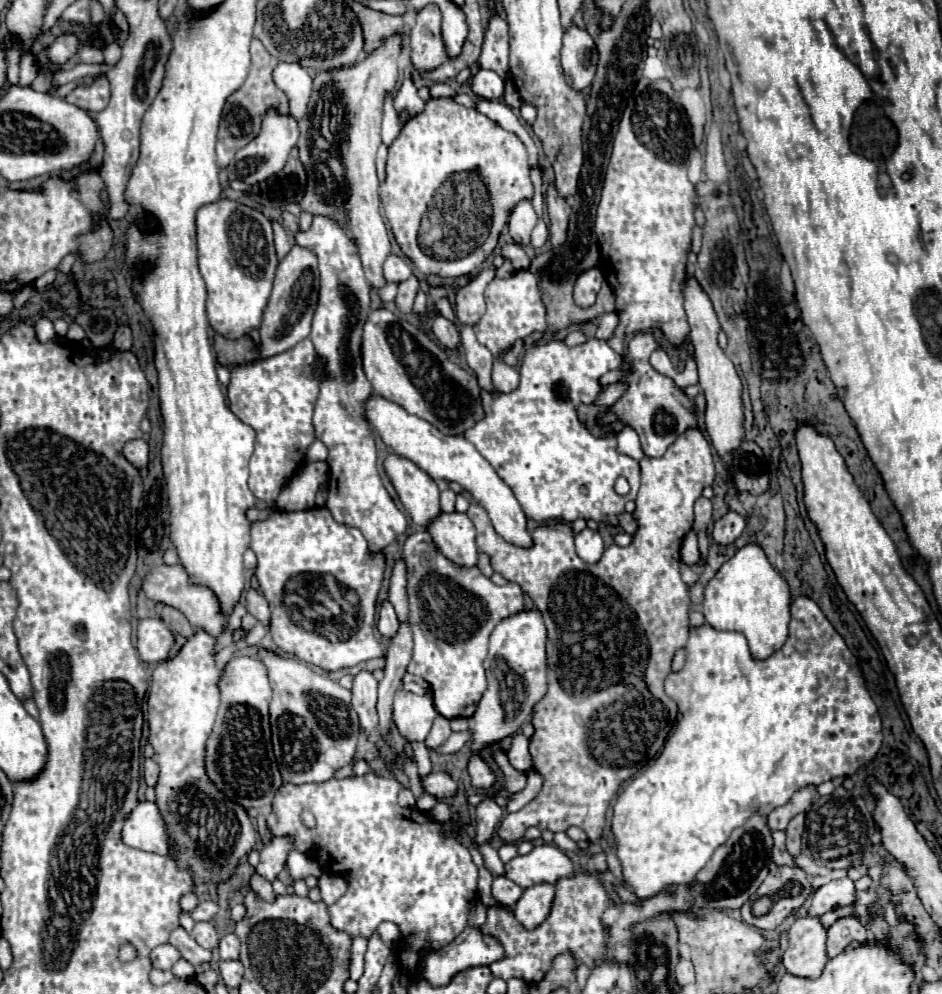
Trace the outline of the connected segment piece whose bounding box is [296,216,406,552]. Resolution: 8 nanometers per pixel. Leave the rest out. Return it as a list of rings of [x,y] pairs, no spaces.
[[[314,216],[308,232],[296,234],[296,242],[316,252],[320,262],[320,298],[312,322],[312,342],[324,360],[320,396],[314,408],[314,432],[328,448],[328,500],[326,506],[338,524],[360,528],[372,552],[384,550],[406,532],[406,518],[382,486],[376,470],[374,434],[364,420],[364,402],[372,396],[372,386],[362,370],[362,326],[370,308],[370,284],[364,278],[358,248],[352,238],[330,218]]]

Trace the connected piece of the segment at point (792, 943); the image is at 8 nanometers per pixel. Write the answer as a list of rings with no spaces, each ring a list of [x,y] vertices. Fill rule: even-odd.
[[[798,916],[788,930],[788,948],[782,958],[786,972],[802,978],[818,978],[826,962],[826,928],[820,924],[820,918]]]

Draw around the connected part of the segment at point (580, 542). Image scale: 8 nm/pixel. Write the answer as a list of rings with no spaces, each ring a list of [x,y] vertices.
[[[590,528],[576,534],[576,554],[588,564],[598,562],[600,556],[604,554],[604,544],[602,544],[600,534]]]

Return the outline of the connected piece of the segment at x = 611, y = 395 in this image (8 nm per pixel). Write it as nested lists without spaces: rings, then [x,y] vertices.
[[[622,382],[614,383],[610,387],[604,387],[594,404],[598,406],[611,406],[624,394],[625,389],[626,386]]]

